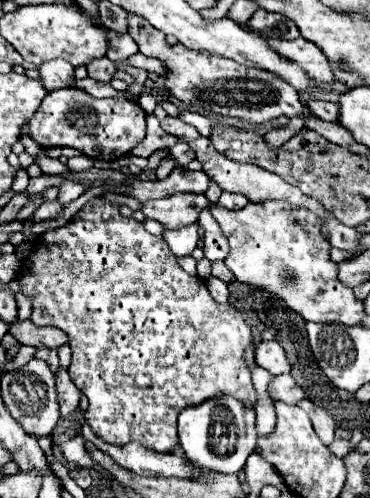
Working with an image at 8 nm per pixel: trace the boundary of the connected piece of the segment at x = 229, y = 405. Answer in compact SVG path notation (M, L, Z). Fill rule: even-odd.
M220 395L200 405L182 409L178 415L178 437L186 457L200 469L218 473L238 473L244 469L248 455L256 447L256 413L234 397Z

